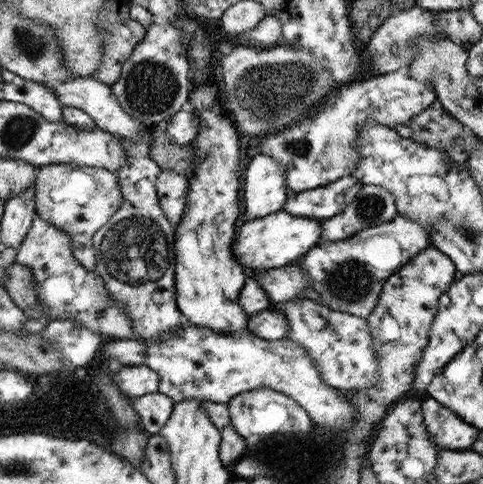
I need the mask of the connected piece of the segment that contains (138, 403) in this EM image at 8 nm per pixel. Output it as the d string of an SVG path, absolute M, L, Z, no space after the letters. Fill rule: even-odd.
M158 391L132 398L133 407L138 412L142 425L152 435L159 434L169 422L174 403L169 396Z

